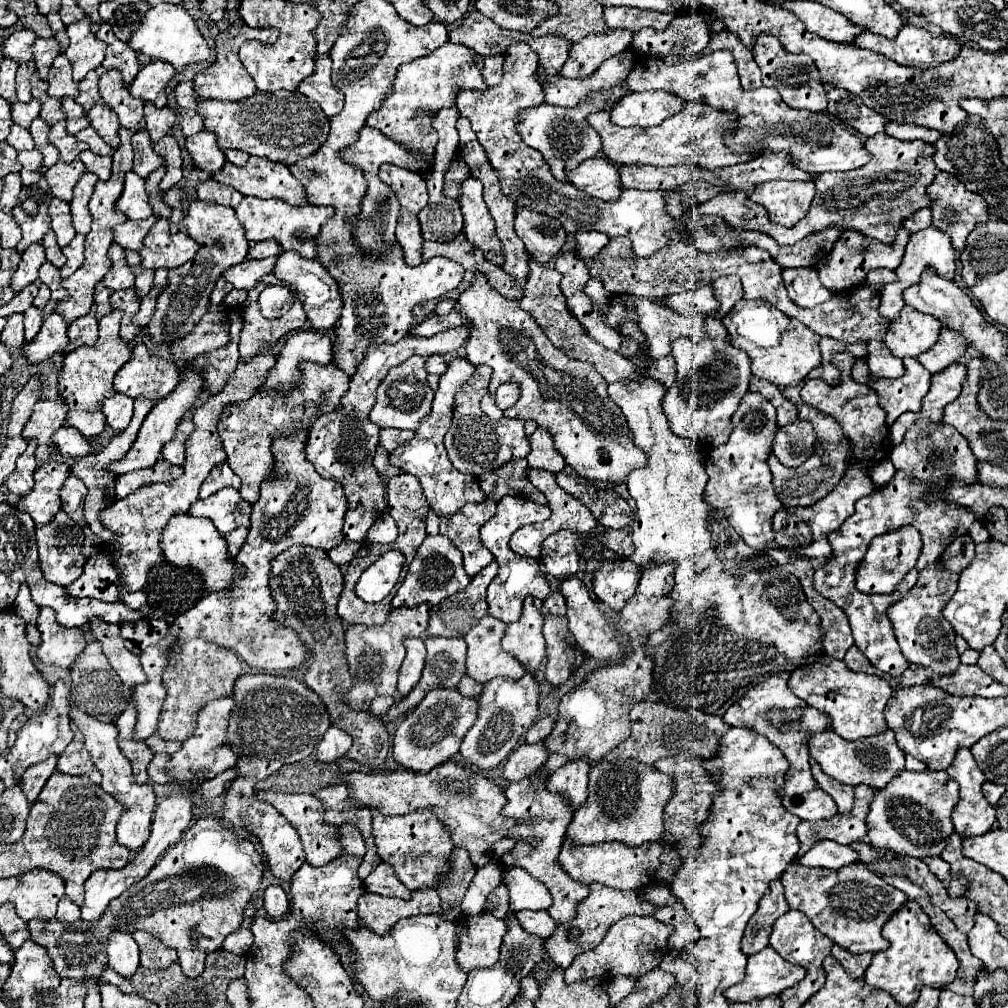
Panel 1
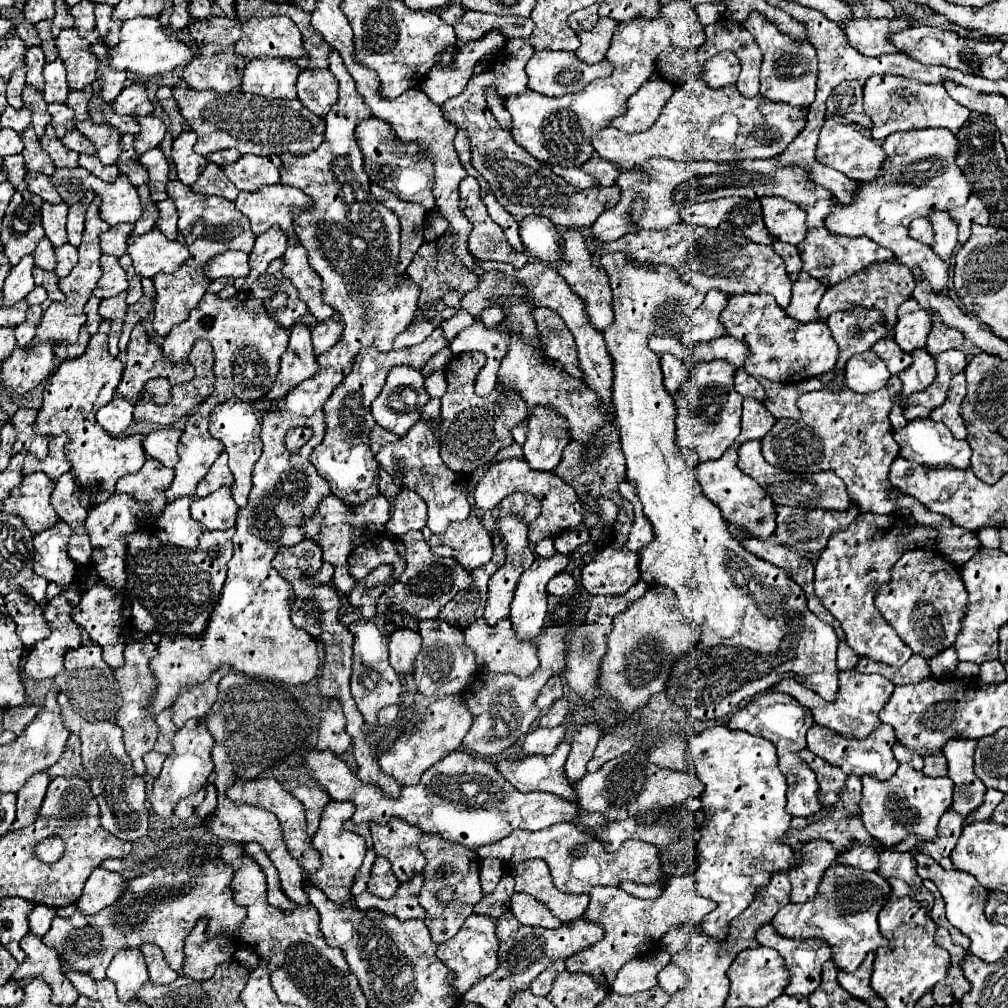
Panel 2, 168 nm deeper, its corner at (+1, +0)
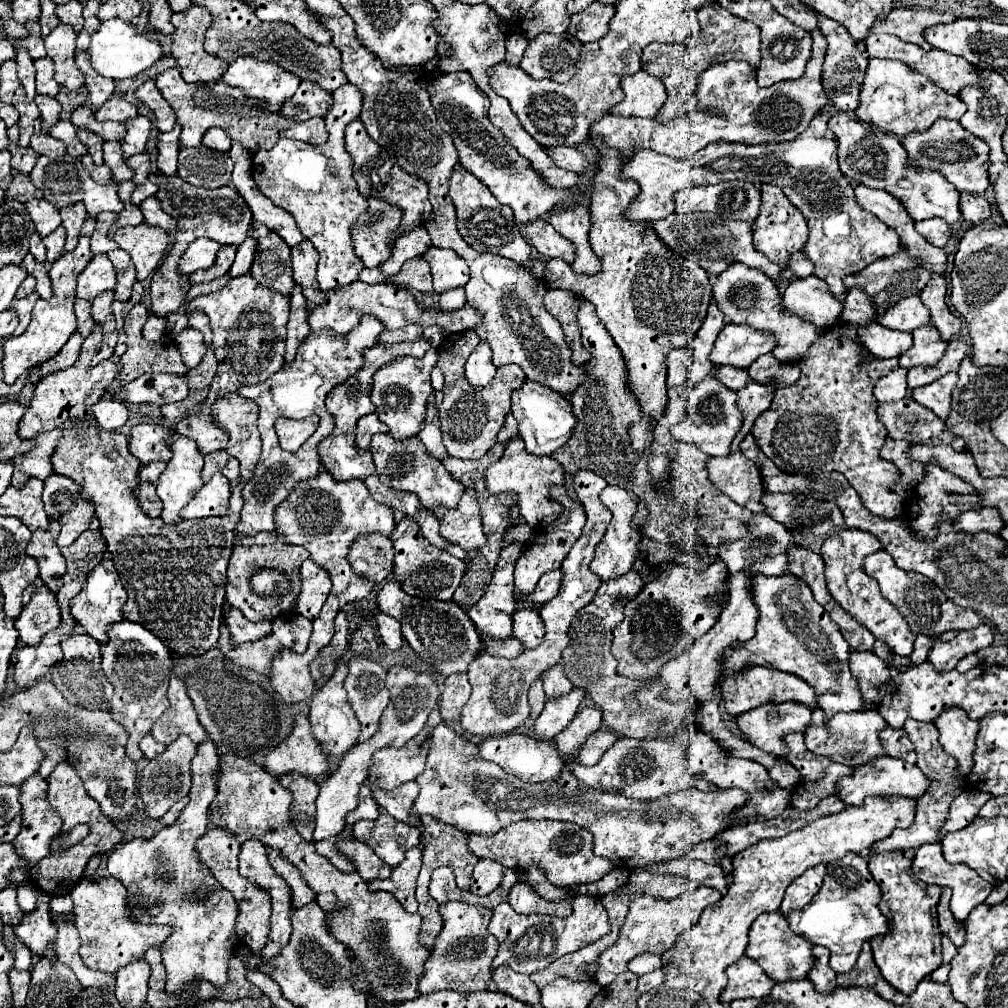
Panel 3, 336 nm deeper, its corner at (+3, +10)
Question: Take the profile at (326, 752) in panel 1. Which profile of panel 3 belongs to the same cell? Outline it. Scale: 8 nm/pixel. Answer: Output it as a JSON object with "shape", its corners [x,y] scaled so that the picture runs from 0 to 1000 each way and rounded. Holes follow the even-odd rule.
{"shape":[[[336,655],[334,665],[328,671],[328,675],[311,690],[309,706],[307,706],[307,714],[311,720],[311,732],[316,734],[320,744],[330,750],[338,750],[344,744],[348,744],[358,728],[358,718],[356,718],[356,714],[354,714],[354,710],[342,690],[342,683],[340,683],[342,671],[344,671],[344,659],[340,655]]]}

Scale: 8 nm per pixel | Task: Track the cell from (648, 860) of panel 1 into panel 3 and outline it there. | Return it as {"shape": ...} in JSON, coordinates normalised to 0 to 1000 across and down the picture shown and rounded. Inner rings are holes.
{"shape":[[[519,813],[509,815],[489,829],[465,827],[465,841],[473,851],[487,851],[501,861],[521,861],[533,857],[541,863],[543,873],[551,879],[582,877],[598,871],[610,861],[608,853],[598,853],[588,847],[588,829],[568,815],[553,813]]]}

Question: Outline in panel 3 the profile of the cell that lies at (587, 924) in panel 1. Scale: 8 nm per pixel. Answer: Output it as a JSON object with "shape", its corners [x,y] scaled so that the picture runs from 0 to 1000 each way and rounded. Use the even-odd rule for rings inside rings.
{"shape":[[[686,875],[686,877],[689,877],[689,879],[682,881],[678,887],[674,887],[668,893],[658,893],[658,891],[648,891],[648,889],[634,889],[634,891],[624,895],[622,913],[620,913],[618,921],[614,923],[614,929],[612,929],[610,937],[606,937],[592,950],[590,974],[594,974],[596,978],[606,976],[610,972],[610,968],[620,964],[624,952],[630,950],[632,946],[638,946],[638,944],[658,946],[660,942],[664,942],[668,938],[668,935],[672,933],[672,929],[676,925],[684,923],[686,919],[689,919],[693,915],[693,909],[701,899],[705,899],[705,897],[709,897],[717,891],[717,887],[709,881],[701,881],[699,877],[693,877],[693,875]]]}

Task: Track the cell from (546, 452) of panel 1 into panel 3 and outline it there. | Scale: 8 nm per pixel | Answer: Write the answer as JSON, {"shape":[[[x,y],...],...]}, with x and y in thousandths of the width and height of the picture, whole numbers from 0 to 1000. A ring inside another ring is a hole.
{"shape":[[[521,377],[519,383],[507,391],[507,411],[515,419],[515,431],[525,450],[535,450],[535,452],[549,450],[553,444],[557,444],[563,438],[563,435],[568,431],[570,425],[566,399],[559,395],[555,389],[529,377]]]}

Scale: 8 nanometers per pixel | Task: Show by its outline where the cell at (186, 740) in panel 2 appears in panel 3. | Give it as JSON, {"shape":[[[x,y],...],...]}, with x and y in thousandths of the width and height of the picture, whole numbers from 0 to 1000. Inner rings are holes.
{"shape":[[[178,730],[172,738],[166,740],[166,744],[150,754],[142,766],[140,772],[136,774],[136,784],[138,790],[142,792],[144,804],[150,812],[160,812],[176,794],[188,788],[189,782],[189,752],[195,746],[195,738],[188,730]]]}

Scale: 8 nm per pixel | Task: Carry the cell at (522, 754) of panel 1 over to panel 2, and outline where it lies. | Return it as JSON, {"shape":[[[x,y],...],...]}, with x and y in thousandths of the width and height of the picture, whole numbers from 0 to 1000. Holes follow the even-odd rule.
{"shape":[[[553,720],[553,722],[531,722],[529,726],[525,726],[521,730],[519,736],[519,748],[549,748],[551,742],[555,740],[555,736],[561,730],[561,720]]]}

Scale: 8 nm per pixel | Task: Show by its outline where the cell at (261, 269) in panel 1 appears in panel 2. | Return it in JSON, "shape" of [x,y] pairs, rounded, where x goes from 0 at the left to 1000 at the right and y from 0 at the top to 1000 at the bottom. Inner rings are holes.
{"shape":[[[233,248],[219,250],[207,258],[201,272],[207,278],[219,276],[219,274],[229,274],[229,276],[245,274],[247,272],[247,254],[243,250],[233,250]]]}

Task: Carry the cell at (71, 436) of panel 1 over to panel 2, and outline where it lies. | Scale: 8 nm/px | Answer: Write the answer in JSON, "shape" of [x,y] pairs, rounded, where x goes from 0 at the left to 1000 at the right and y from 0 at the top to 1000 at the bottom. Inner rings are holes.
{"shape":[[[59,431],[59,433],[49,435],[49,450],[43,456],[37,456],[33,450],[27,450],[21,470],[27,472],[33,468],[45,468],[55,478],[59,472],[68,468],[68,458],[64,454],[66,437],[68,437],[66,431]]]}

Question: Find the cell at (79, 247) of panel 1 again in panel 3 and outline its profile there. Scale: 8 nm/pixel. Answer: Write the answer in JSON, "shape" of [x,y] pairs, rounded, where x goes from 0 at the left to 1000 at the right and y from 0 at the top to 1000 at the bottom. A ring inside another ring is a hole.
{"shape":[[[59,224],[55,230],[43,236],[43,242],[47,246],[47,260],[53,262],[64,248],[64,226]]]}

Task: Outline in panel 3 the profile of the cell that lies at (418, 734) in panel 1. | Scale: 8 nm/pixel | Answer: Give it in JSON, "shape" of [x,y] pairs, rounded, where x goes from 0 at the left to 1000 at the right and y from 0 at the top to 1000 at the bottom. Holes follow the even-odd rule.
{"shape":[[[428,724],[416,726],[400,742],[378,742],[372,746],[370,758],[366,760],[366,770],[376,774],[376,780],[390,784],[400,776],[412,774],[420,762],[428,738]]]}

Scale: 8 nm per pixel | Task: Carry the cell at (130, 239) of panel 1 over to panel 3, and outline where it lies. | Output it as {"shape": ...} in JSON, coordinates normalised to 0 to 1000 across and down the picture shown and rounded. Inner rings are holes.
{"shape":[[[98,222],[98,224],[94,226],[92,234],[90,234],[90,250],[92,250],[92,252],[106,252],[108,248],[114,248],[114,246],[116,246],[116,242],[114,242],[114,238],[110,238],[110,236],[106,234],[104,222]]]}

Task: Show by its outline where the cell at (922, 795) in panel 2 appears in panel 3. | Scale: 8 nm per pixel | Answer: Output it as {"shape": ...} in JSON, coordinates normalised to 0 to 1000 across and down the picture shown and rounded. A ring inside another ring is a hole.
{"shape":[[[876,750],[876,752],[866,752],[856,760],[848,760],[844,770],[838,770],[830,776],[830,788],[834,794],[838,794],[844,800],[856,798],[860,790],[898,790],[898,792],[912,794],[916,786],[920,786],[922,778],[924,774],[916,770],[916,766],[908,758],[888,754],[884,750]]]}

